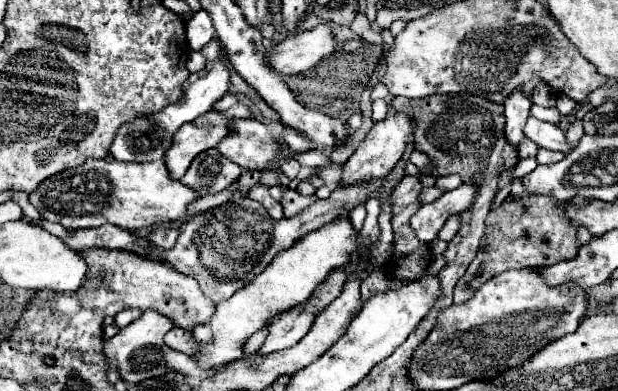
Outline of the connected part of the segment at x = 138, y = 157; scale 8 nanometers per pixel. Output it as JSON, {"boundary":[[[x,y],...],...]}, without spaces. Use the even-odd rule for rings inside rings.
{"boundary":[[[215,37],[213,41],[209,41],[203,49],[201,55],[205,57],[205,75],[191,75],[187,79],[187,83],[183,83],[183,95],[181,101],[177,105],[171,107],[163,107],[163,111],[155,111],[155,115],[145,115],[139,119],[133,119],[131,123],[123,123],[123,127],[119,127],[119,131],[115,133],[115,139],[111,143],[111,151],[109,155],[117,161],[137,161],[137,163],[145,163],[145,161],[157,161],[163,159],[165,151],[171,147],[171,139],[175,135],[175,131],[189,123],[195,121],[199,115],[207,113],[215,101],[219,101],[229,87],[229,71],[225,69],[225,65],[221,63],[221,55],[223,55],[223,45],[221,41]]]}

